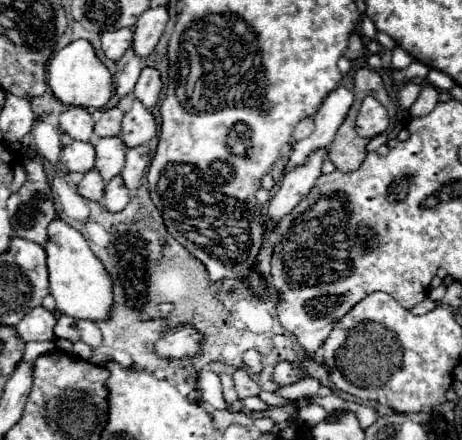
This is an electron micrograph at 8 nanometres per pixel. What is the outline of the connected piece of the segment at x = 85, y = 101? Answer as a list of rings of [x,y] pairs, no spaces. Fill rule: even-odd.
[[[86,39],[72,41],[64,49],[60,49],[48,63],[48,85],[54,97],[70,107],[92,107],[102,109],[112,97],[112,73],[106,65],[96,57],[94,47]]]

